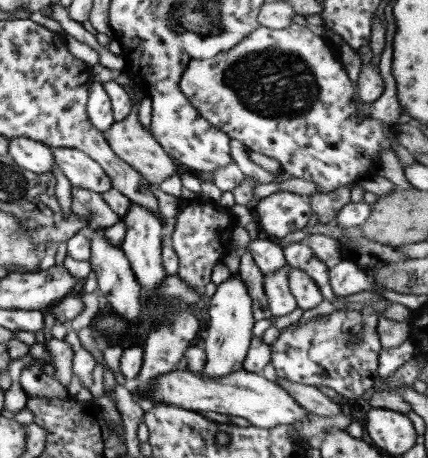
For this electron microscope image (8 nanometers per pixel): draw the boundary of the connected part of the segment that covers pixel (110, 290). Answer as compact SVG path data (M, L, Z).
M95 228L89 236L90 257L87 259L91 266L93 276L96 276L97 287L96 292L107 301L110 309L119 314L127 323L141 320L143 311L143 300L140 298L141 288L131 271L131 267L127 257L123 251L115 246L111 246L106 242L103 236L103 228Z

